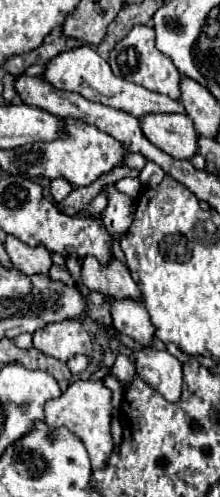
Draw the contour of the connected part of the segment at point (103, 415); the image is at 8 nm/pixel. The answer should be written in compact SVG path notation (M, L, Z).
M82 379L72 385L58 397L46 403L46 423L48 427L68 427L74 435L78 435L90 455L92 469L104 467L108 455L112 453L112 435L110 435L110 421L112 421L112 391L104 385L102 379Z

